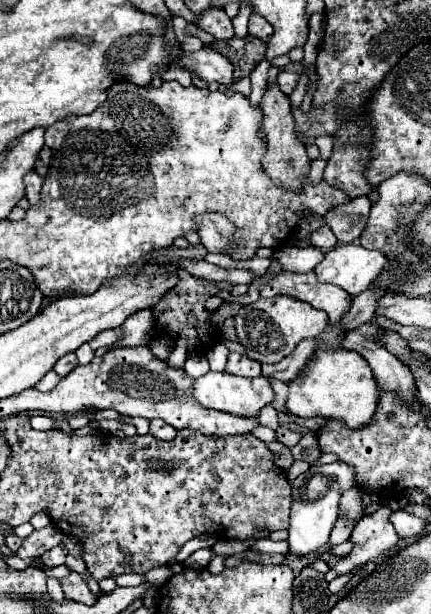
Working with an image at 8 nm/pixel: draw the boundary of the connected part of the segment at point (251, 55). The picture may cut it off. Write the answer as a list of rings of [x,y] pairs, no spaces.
[[[233,37],[227,41],[215,41],[213,49],[233,63],[235,79],[249,77],[255,65],[265,59],[265,43],[261,43],[257,37]]]

